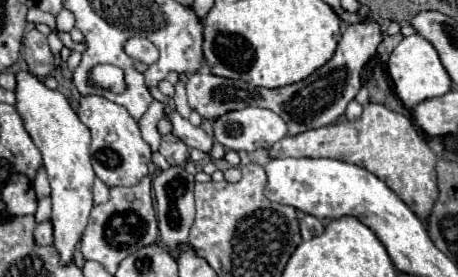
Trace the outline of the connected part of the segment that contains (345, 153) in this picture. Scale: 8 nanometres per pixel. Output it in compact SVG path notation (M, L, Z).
M368 103L358 121L338 121L320 129L310 129L294 137L284 137L268 147L272 159L278 157L332 157L360 165L382 179L420 219L426 219L438 197L436 189L436 153L428 147L410 117L384 105Z

